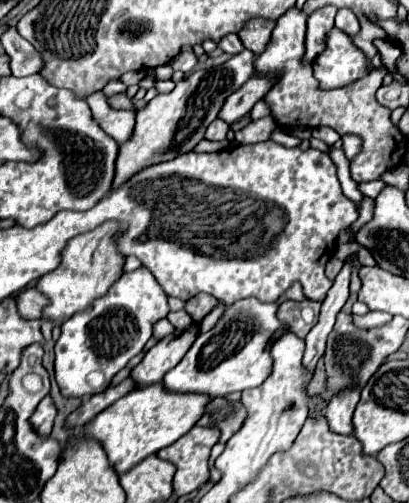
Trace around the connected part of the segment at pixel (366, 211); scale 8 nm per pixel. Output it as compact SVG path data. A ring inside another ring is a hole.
M364 197L364 199L362 199L362 203L360 203L360 217L358 217L358 221L350 227L350 233L352 233L352 237L354 237L354 239L356 239L358 227L364 227L364 225L366 225L366 221L370 221L370 219L372 219L372 211L374 211L374 201L372 201L370 197Z

